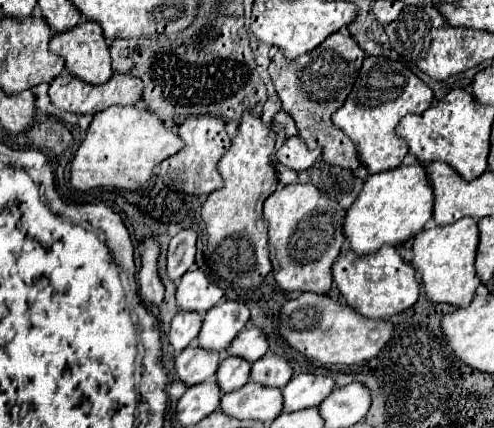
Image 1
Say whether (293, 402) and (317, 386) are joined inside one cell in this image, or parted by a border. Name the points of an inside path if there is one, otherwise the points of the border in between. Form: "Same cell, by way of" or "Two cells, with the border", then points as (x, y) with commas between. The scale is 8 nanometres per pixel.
Same cell, by way of (305, 396)

